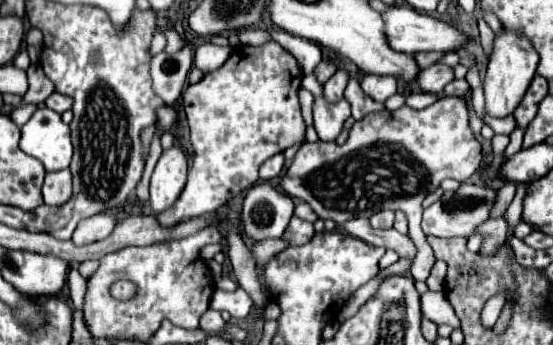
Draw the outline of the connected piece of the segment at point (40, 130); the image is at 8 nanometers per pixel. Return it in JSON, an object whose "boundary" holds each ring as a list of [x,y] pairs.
{"boundary":[[[50,108],[36,110],[34,116],[22,126],[20,148],[38,158],[48,172],[68,168],[72,158],[70,128],[62,122],[60,114]]]}

